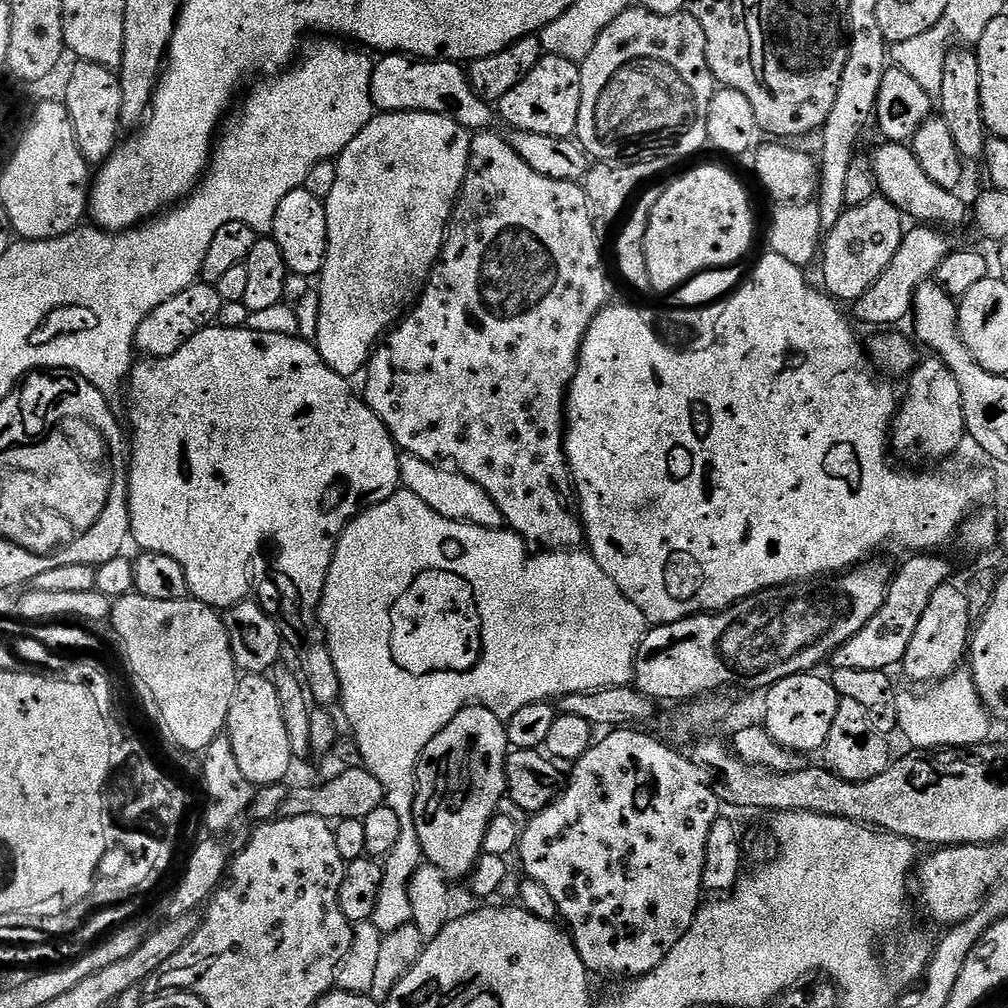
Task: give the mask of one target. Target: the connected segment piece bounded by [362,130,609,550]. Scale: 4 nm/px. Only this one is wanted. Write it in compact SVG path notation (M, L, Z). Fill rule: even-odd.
M485 130L475 133L472 137L472 149L470 150L470 158L468 159L468 169L466 170L464 186L460 189L460 198L456 201L456 207L452 209L452 220L448 223L448 234L444 237L444 248L440 251L440 257L436 260L436 264L432 268L432 273L428 275L428 282L424 285L414 307L375 345L372 357L368 359L366 365L366 375L363 377L363 380L365 380L362 399L370 406L370 410L374 410L374 414L378 414L378 418L382 418L386 430L392 435L392 440L396 443L397 449L401 453L413 456L415 459L425 460L426 463L437 466L451 466L466 478L472 479L478 486L482 486L483 490L486 490L490 494L490 498L494 500L494 505L504 515L505 525L511 531L520 535L529 545L535 546L535 544L540 544L536 546L544 550L576 550L585 543L584 522L578 515L577 509L575 512L574 509L568 508L568 499L571 501L574 496L574 474L568 468L568 457L566 455L566 401L569 388L576 379L576 371L582 359L584 339L589 330L592 329L594 321L598 319L601 312L605 311L606 305L609 303L608 276L604 273L604 256L600 253L602 237L596 232L596 223L592 221L592 207L588 204L583 187L577 181L542 178L542 174L538 174L538 170L530 170L528 163L513 150L511 143L505 137L503 140L502 137L495 136L494 133L495 131Z

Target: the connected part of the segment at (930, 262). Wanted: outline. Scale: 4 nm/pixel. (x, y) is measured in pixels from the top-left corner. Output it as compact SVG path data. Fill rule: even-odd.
M912 226L905 231L898 254L894 254L894 262L882 270L882 278L878 278L878 282L874 282L874 286L870 286L862 298L854 301L856 316L862 323L896 326L904 315L907 317L913 311L915 292L923 283L935 277L938 266L942 266L949 252L953 251L954 244L943 234L936 226Z

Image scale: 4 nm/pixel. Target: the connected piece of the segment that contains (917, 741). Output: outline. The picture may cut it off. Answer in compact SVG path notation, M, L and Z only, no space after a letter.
M957 670L929 688L932 689L924 696L914 696L904 690L896 695L897 729L910 745L924 750L950 746L968 750L977 744L985 743L991 737L988 735L991 734L994 724L980 700L971 671Z

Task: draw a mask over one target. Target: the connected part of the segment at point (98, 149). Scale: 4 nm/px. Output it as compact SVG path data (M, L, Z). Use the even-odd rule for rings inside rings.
M87 62L73 63L68 85L64 88L62 103L68 108L70 122L74 126L76 145L89 165L99 166L118 143L116 135L122 131L120 111L122 110L122 86L119 75L113 69Z

